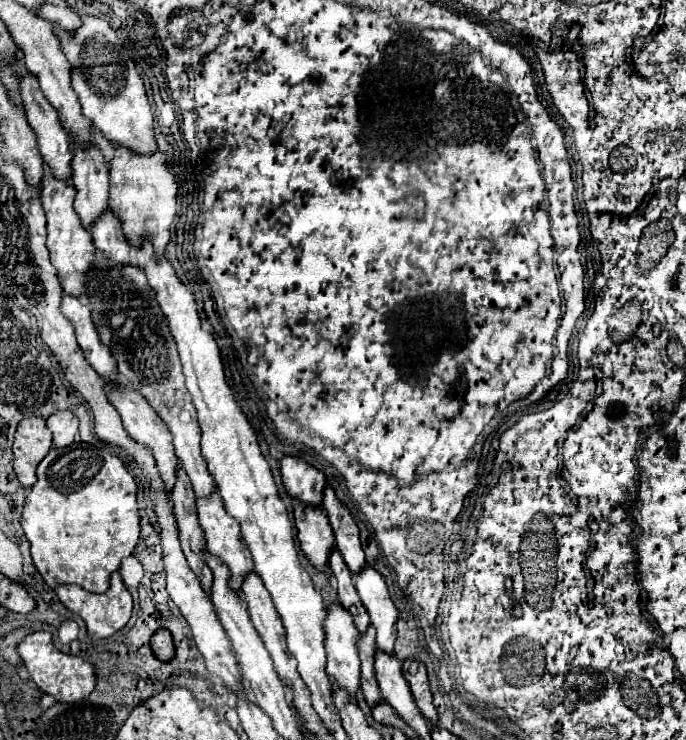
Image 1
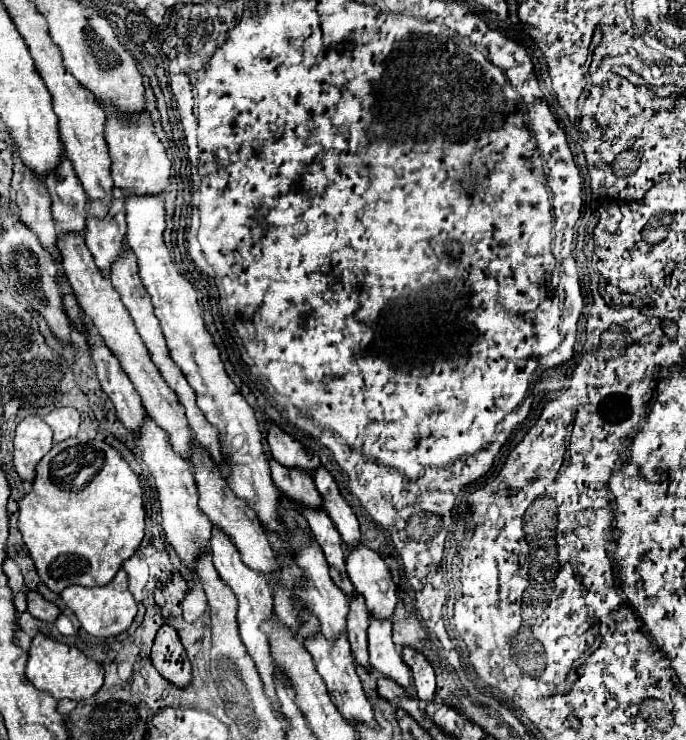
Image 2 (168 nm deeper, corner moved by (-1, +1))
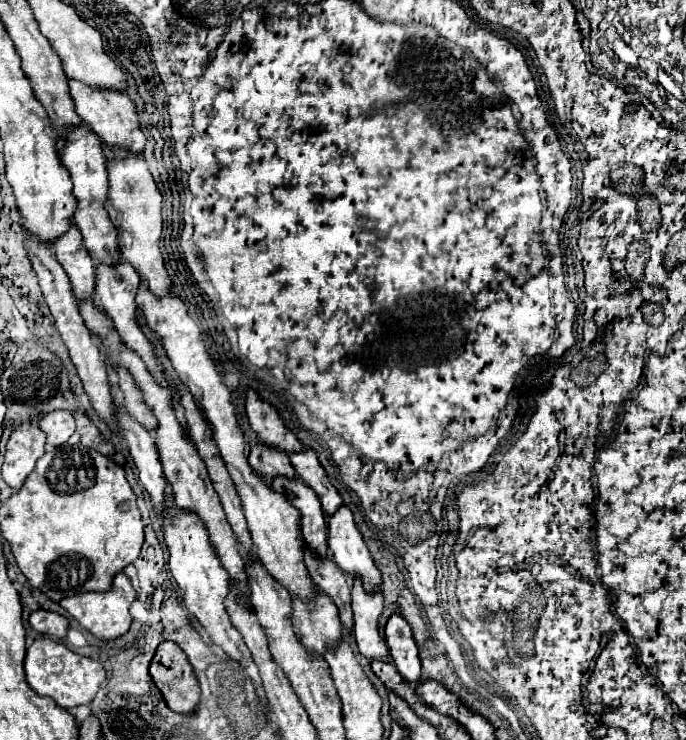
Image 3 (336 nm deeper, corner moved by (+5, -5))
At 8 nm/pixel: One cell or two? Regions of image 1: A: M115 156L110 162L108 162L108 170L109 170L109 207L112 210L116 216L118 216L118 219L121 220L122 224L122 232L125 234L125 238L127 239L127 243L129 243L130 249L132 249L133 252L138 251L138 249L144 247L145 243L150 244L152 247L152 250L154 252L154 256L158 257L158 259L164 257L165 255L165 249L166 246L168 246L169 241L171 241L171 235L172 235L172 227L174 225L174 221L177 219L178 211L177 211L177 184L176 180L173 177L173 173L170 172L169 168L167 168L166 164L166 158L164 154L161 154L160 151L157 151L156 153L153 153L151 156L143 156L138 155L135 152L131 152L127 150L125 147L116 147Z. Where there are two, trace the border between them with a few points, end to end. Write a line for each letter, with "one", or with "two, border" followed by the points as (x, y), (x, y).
A: one

